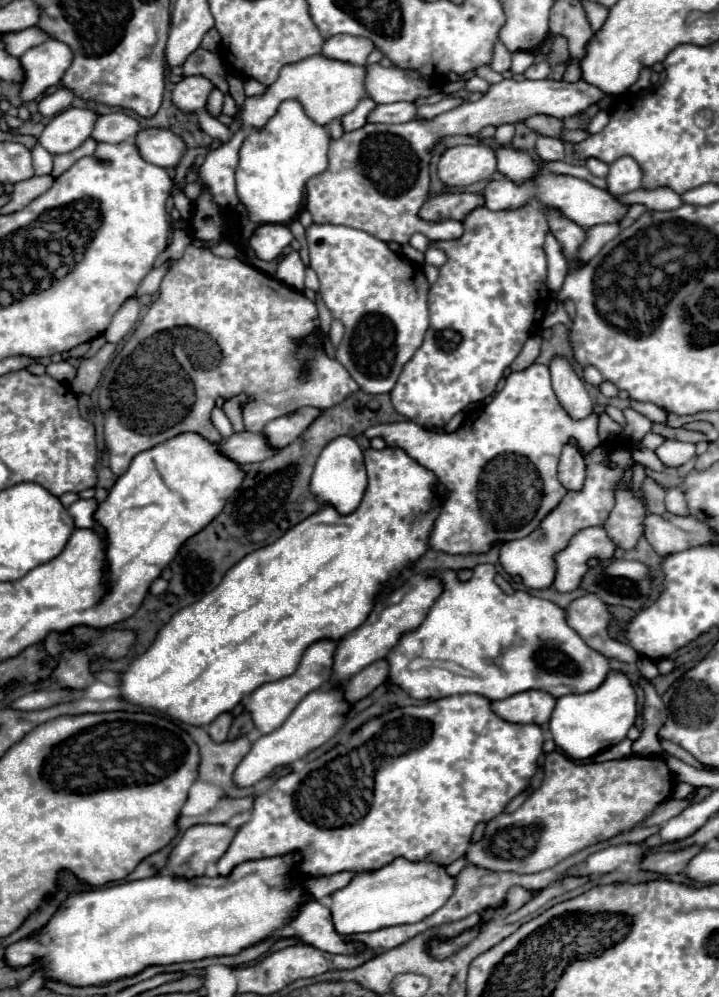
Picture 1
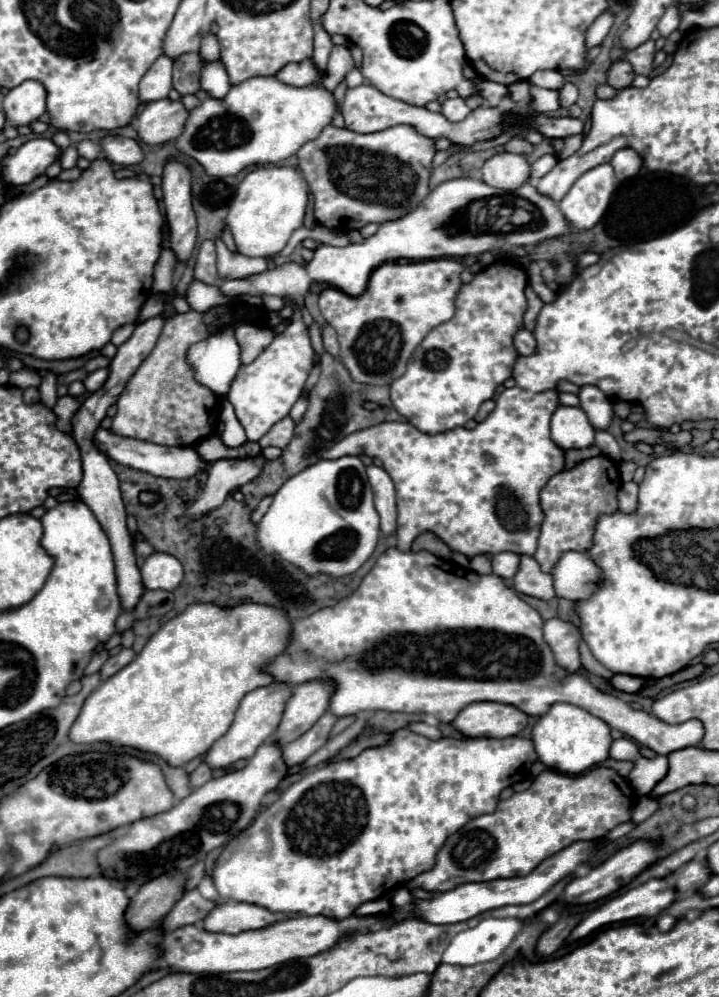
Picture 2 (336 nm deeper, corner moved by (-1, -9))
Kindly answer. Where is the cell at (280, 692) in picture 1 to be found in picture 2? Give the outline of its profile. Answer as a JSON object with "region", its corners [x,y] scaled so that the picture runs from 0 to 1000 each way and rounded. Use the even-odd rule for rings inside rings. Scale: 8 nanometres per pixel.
{"region":[[[396,683],[388,685],[377,685],[369,689],[360,689],[349,695],[344,695],[327,715],[327,723],[318,729],[318,733],[299,743],[299,747],[288,753],[285,763],[293,767],[293,771],[305,771],[305,769],[316,769],[321,765],[327,765],[330,761],[346,761],[355,757],[357,749],[369,743],[374,743],[382,737],[382,731],[388,729],[388,723],[394,719],[394,711],[402,703],[408,695],[408,687],[399,687]]]}

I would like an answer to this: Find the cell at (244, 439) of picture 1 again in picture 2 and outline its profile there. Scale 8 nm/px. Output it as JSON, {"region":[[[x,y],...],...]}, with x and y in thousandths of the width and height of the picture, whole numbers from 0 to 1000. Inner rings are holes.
{"region":[[[143,428],[132,436],[132,444],[138,446],[138,450],[143,450],[152,456],[152,460],[157,460],[174,468],[218,476],[218,478],[266,480],[266,478],[282,474],[285,470],[291,470],[291,464],[282,462],[282,458],[277,458],[274,450],[268,450],[268,448],[232,448],[232,446],[216,446],[216,444],[204,444],[204,442],[193,442],[193,440],[163,438],[160,434],[152,434]]]}

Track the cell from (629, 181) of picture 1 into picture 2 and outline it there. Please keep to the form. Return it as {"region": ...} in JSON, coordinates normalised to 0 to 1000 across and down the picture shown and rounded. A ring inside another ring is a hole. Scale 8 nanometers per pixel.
{"region":[[[864,149],[864,151],[858,151],[853,155],[850,168],[855,170],[855,178],[861,182],[869,182],[869,180],[878,180],[878,178],[883,178],[889,174],[892,157],[880,149]]]}

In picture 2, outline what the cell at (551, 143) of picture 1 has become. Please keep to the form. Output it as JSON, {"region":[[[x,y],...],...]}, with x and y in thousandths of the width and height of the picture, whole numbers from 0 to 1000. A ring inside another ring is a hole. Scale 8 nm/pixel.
{"region":[[[708,141],[708,143],[702,145],[702,149],[705,149],[708,153],[722,153],[722,155],[736,155],[736,153],[744,151],[744,147],[741,147],[736,141]]]}

